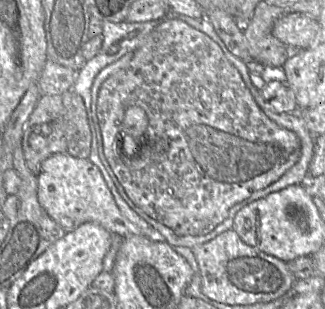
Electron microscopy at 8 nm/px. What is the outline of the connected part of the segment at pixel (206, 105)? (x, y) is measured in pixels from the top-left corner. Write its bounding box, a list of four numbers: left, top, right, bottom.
[96,20,301,235]

